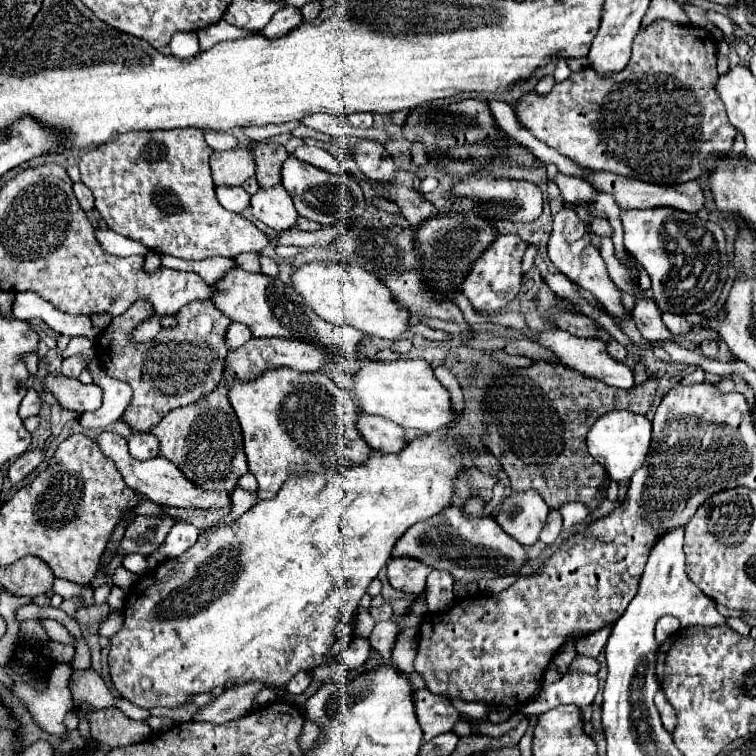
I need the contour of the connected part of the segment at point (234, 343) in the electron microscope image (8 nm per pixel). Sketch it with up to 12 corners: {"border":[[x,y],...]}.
{"border":[[232,322],[226,332],[228,348],[238,348],[252,338],[246,324]]}

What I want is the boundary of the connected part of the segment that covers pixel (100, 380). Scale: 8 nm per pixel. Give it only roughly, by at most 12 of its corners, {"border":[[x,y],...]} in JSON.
{"border":[[92,360],[94,384],[104,390],[96,412],[83,412],[84,428],[104,428],[122,416],[130,402],[130,386],[104,376]]}

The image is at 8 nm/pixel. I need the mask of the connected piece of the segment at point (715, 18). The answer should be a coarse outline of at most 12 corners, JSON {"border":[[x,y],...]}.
{"border":[[706,12],[714,26],[718,26],[726,36],[734,34],[734,24],[728,16],[714,12]]}

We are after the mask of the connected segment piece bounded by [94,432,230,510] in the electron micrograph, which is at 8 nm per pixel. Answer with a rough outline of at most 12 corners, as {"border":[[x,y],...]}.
{"border":[[94,438],[124,484],[160,506],[214,510],[226,492],[202,492],[164,458],[136,460],[126,438]]}

